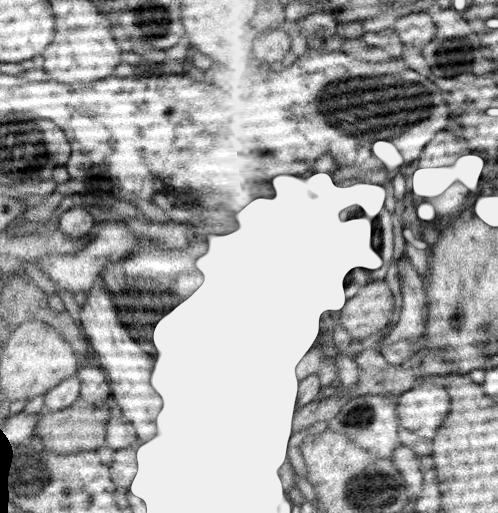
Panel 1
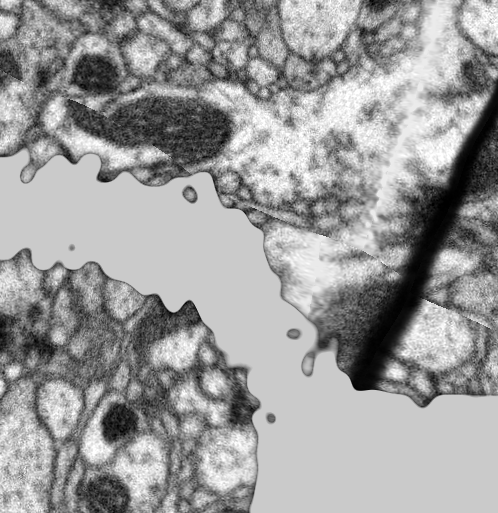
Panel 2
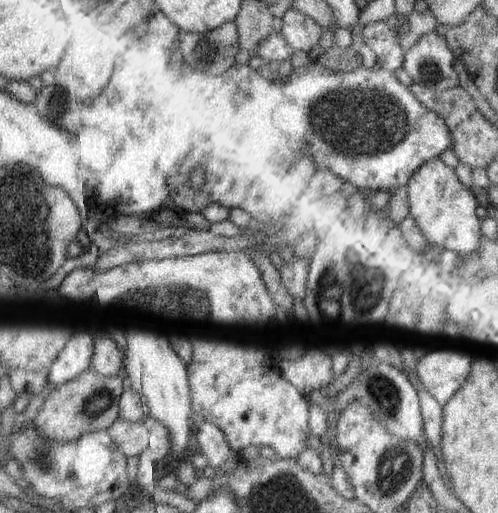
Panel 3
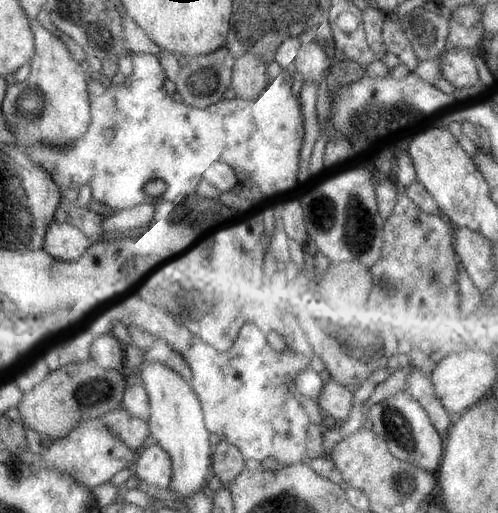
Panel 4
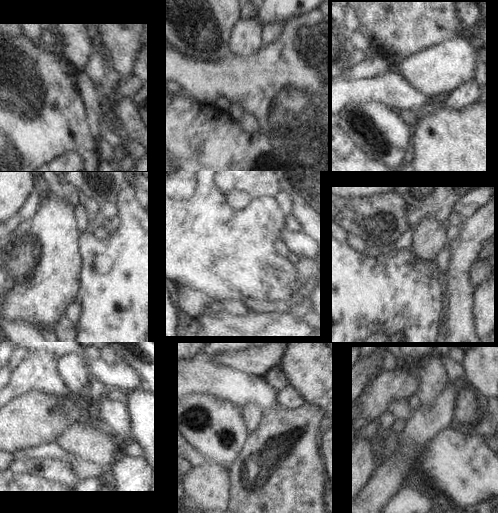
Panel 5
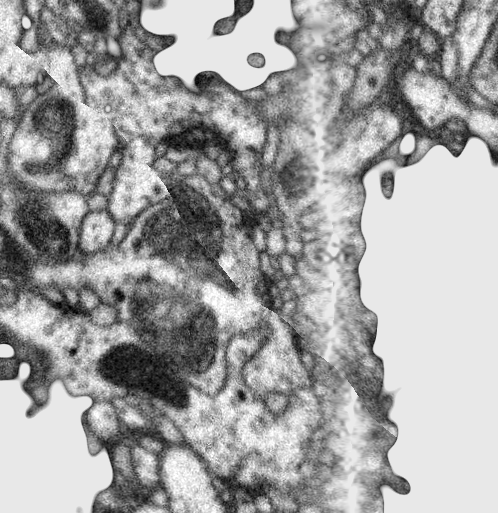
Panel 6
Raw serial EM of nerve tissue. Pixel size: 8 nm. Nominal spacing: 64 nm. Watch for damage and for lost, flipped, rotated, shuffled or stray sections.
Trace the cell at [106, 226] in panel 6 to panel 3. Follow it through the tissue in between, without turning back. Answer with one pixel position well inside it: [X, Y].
[82, 285]

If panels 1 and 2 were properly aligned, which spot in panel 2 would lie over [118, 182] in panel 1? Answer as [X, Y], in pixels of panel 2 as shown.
[414, 209]

